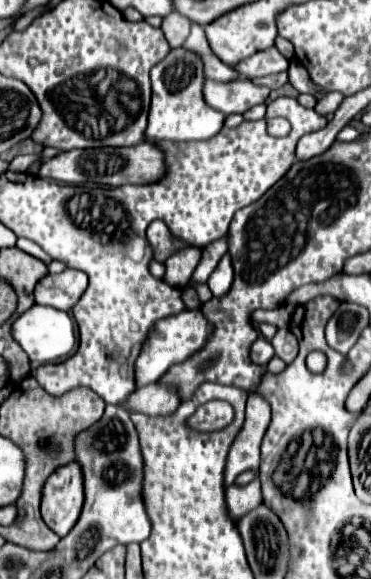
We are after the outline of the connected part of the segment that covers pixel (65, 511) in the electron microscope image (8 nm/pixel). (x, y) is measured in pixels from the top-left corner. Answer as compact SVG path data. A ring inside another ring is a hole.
M68 463L54 471L42 487L42 519L58 535L64 537L82 511L84 487L78 463Z

